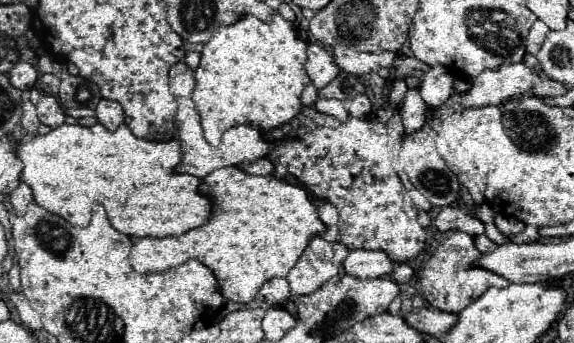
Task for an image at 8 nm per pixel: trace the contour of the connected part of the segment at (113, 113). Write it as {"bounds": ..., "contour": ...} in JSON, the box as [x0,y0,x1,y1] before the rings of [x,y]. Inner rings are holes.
{"bounds":[96,101,122,131],"contour":[[[100,101],[96,107],[96,117],[106,125],[108,131],[116,131],[122,125],[122,107],[116,101]]]}

